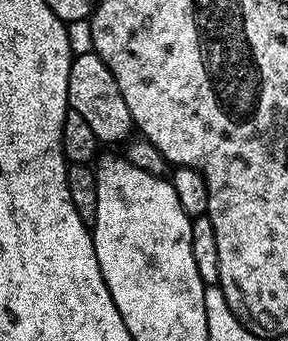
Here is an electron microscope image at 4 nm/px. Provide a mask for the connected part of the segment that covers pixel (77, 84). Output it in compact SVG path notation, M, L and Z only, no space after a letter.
M94 50L72 58L67 105L70 110L81 113L89 129L93 129L93 137L97 137L100 144L122 144L132 138L133 124L129 105L125 105L125 97L121 97L121 89L117 89L117 81L113 73L109 73L109 65L105 65L103 58L95 54Z

